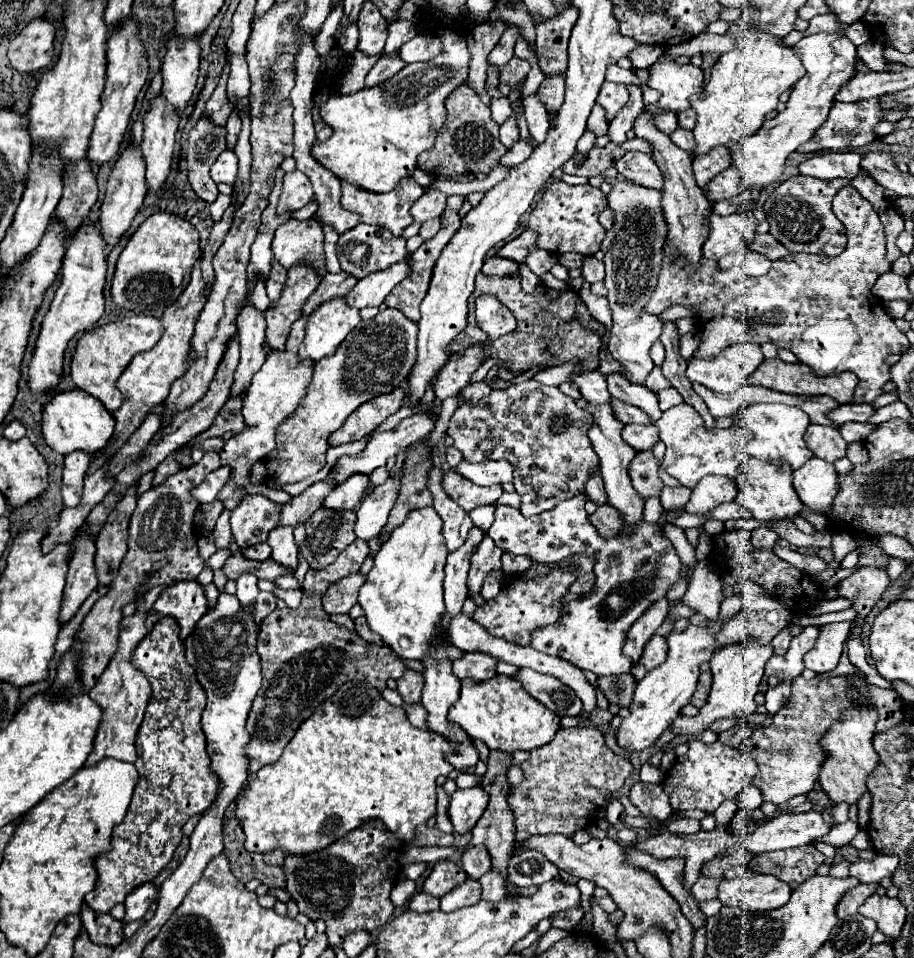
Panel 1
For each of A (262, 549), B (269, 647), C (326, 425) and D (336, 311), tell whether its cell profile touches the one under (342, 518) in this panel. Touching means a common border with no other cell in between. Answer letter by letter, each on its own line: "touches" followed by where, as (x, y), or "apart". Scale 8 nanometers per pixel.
A: apart
B: touches (335, 558)
C: apart
D: apart

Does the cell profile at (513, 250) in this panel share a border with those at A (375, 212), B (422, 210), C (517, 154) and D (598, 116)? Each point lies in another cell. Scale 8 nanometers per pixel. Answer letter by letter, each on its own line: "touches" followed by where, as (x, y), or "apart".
A: apart
B: apart
C: apart
D: apart

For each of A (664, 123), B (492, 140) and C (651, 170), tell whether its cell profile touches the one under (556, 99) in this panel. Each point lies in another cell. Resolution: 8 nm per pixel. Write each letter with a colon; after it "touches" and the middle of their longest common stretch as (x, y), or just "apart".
A: apart
B: apart
C: apart

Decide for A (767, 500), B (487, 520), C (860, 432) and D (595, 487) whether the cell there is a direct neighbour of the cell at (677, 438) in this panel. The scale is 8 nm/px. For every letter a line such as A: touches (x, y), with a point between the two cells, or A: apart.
A: touches (739, 468)
B: apart
C: apart
D: apart

